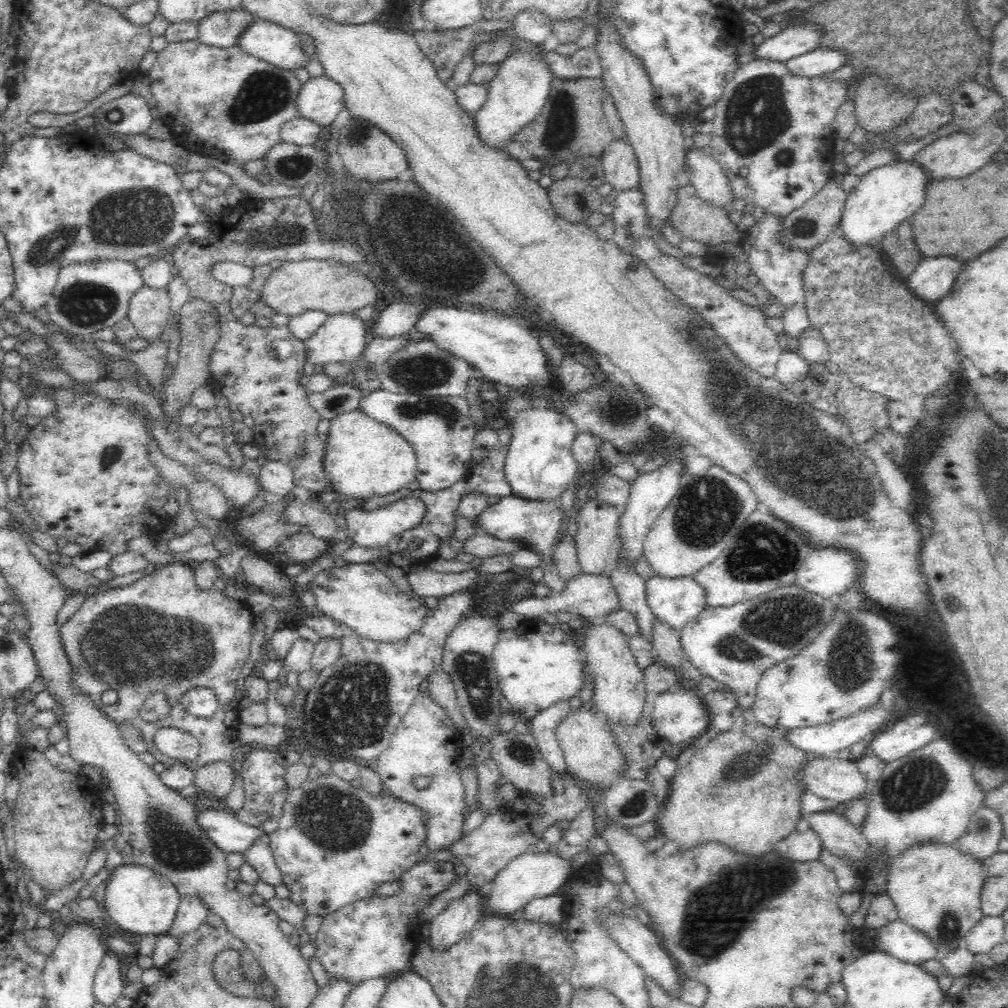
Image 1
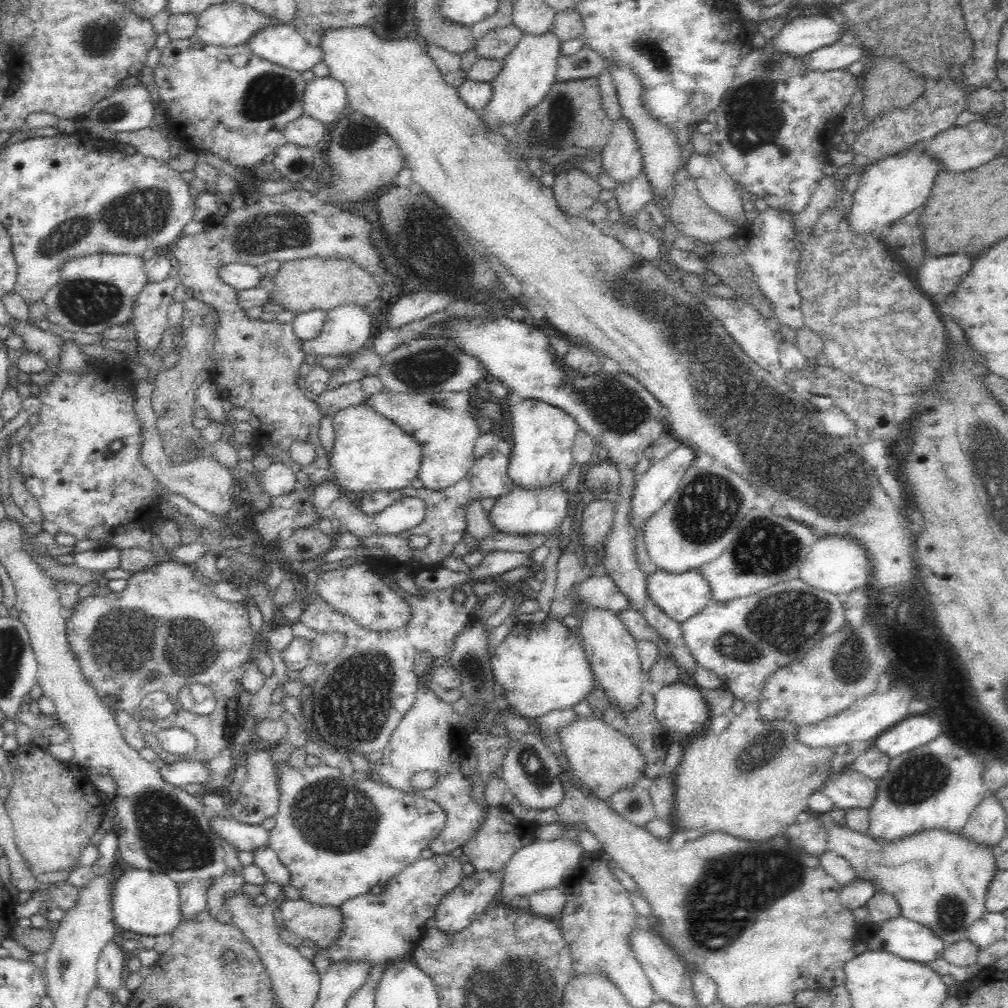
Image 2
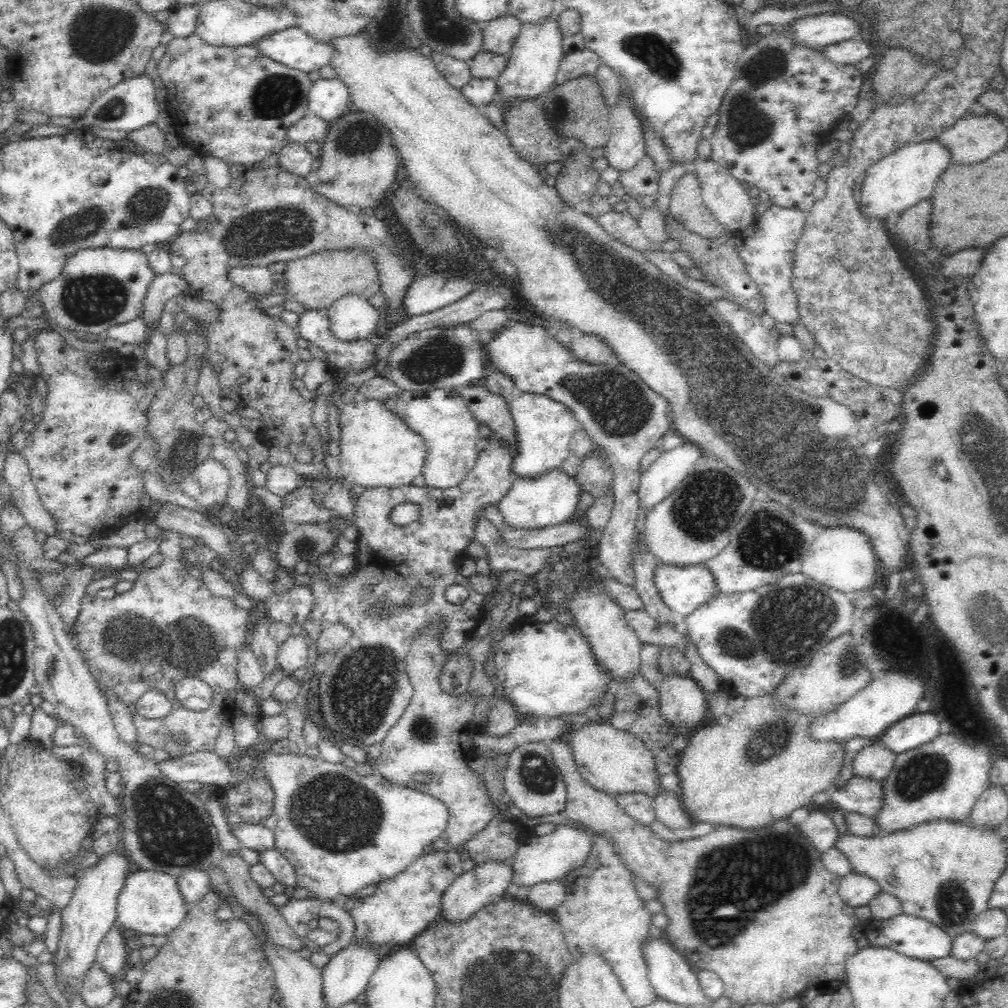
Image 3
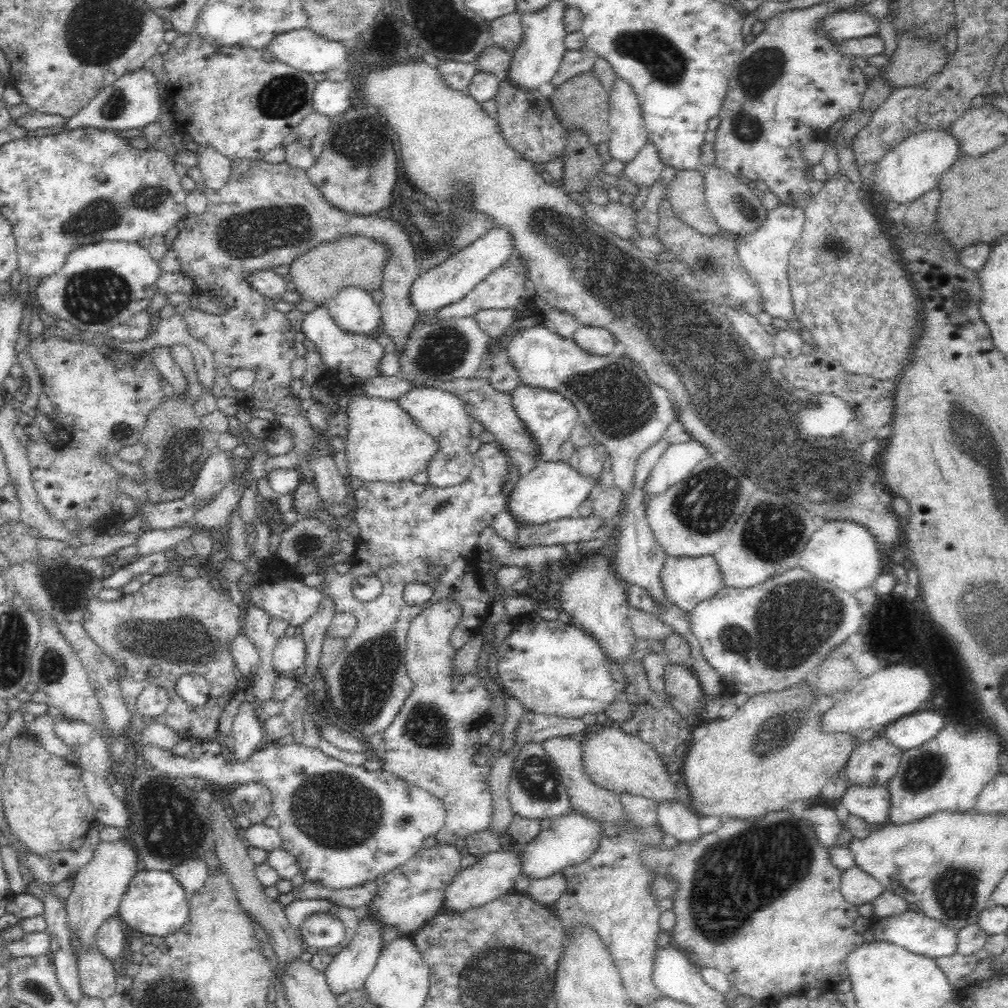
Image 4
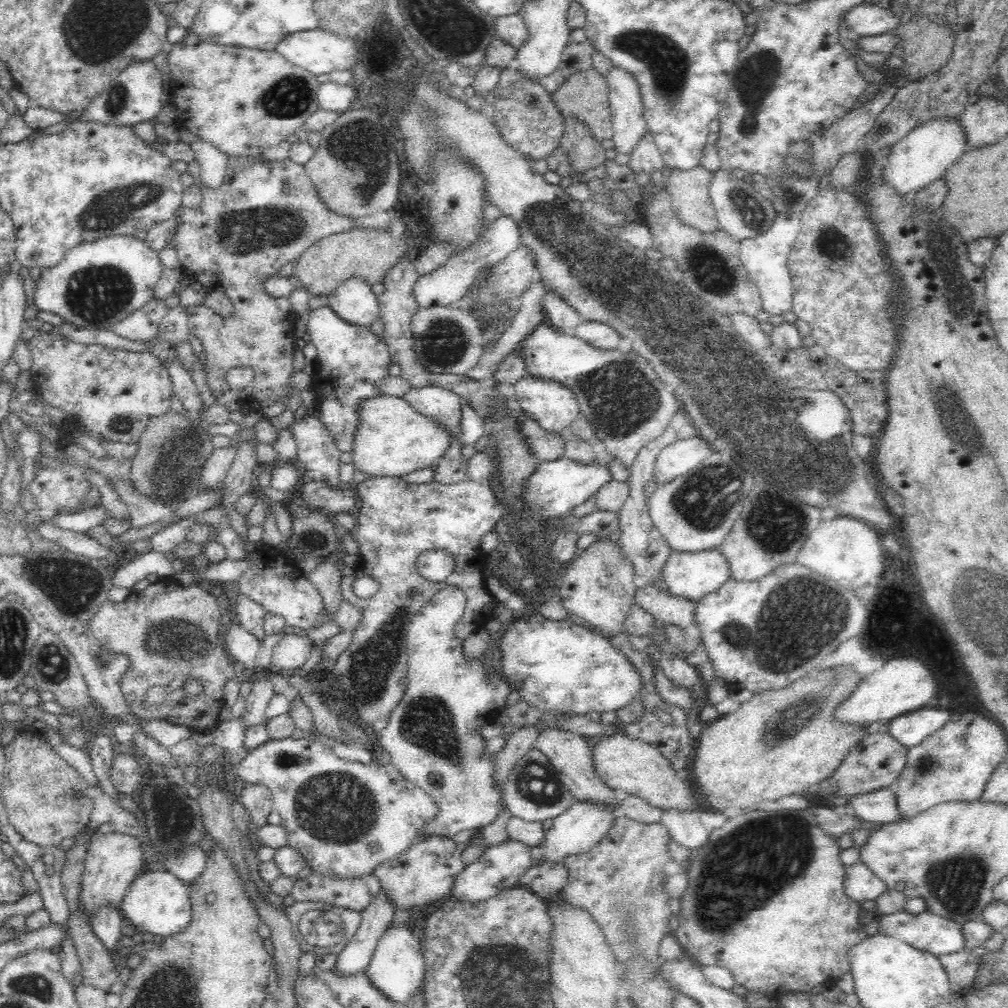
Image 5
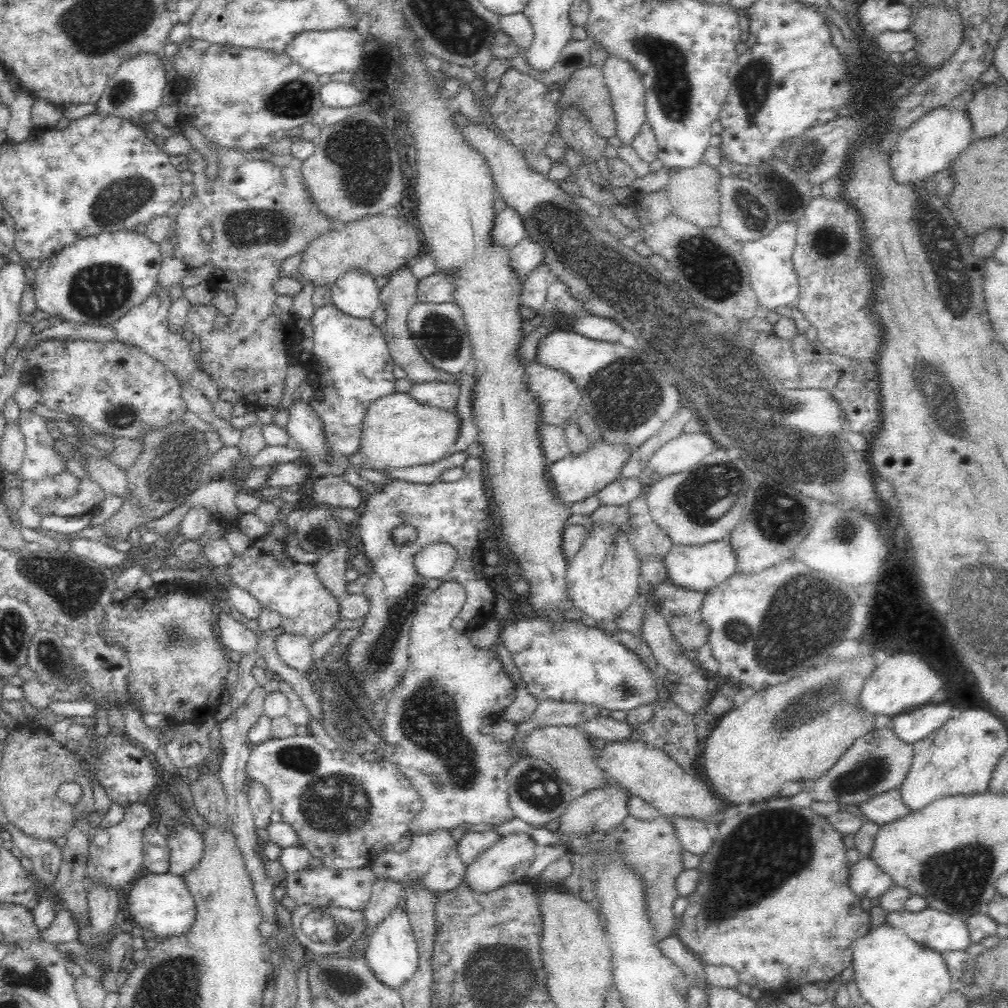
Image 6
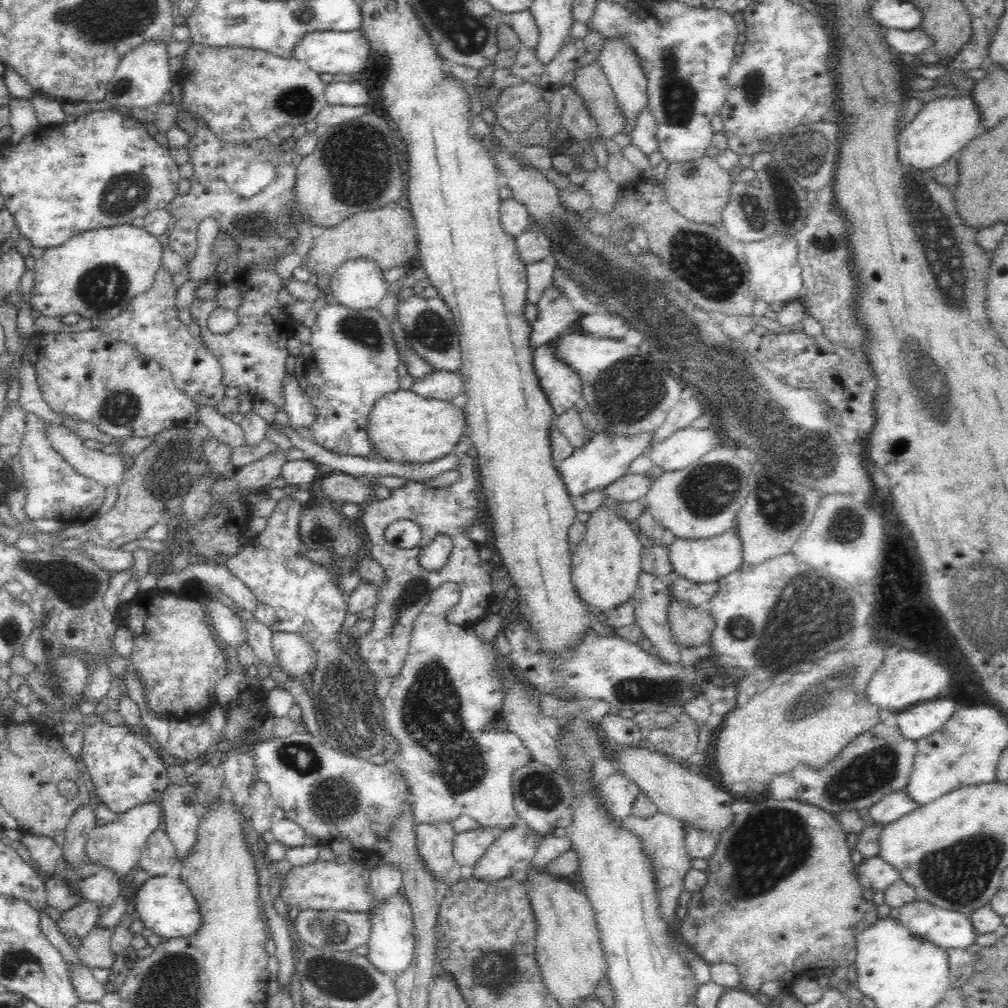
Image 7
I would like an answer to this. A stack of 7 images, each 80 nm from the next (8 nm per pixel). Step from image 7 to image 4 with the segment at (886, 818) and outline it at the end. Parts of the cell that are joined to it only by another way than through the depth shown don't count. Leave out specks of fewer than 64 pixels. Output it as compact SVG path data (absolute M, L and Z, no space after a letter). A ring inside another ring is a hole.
M848 784L839 802L846 807L850 815L856 815L872 824L885 824L888 816L888 789L886 786L864 786Z

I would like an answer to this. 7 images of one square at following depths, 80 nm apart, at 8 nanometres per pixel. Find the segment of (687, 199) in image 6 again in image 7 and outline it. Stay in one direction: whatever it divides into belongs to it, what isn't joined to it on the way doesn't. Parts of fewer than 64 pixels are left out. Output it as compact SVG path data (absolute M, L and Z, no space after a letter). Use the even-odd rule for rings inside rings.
M704 155L690 162L669 164L662 188L667 202L678 214L700 224L715 225L721 222L721 212L730 198L728 192L733 180L734 175L722 169L716 159Z

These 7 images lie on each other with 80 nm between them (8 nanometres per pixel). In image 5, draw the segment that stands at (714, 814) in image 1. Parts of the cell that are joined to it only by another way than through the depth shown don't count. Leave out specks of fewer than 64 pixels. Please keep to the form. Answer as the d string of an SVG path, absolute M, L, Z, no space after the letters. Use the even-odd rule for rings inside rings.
M825 665L825 670L818 674L816 680L806 676L786 688L753 693L750 700L741 704L733 713L704 724L696 737L697 744L692 756L694 786L704 799L702 808L719 814L736 813L756 810L767 800L777 801L795 794L808 798L818 791L818 785L829 778L862 737L867 735L867 727L864 725L840 723L834 719L836 706L854 692L860 681L860 676L852 666L830 670Z

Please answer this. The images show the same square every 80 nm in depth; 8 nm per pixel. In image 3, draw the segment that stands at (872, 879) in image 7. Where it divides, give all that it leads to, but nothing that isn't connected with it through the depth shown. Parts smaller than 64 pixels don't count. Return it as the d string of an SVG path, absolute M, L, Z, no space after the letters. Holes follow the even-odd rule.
M852 873L842 878L839 886L839 896L845 905L853 908L868 905L871 899L882 893L880 886L868 876Z

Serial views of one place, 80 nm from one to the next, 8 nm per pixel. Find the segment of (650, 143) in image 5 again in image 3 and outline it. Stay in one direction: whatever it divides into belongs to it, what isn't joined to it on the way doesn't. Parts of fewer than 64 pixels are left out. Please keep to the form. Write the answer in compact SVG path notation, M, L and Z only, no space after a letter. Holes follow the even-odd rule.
M645 155L642 160L629 171L619 174L619 183L629 197L638 200L640 196L655 197L658 191L659 177L652 158Z

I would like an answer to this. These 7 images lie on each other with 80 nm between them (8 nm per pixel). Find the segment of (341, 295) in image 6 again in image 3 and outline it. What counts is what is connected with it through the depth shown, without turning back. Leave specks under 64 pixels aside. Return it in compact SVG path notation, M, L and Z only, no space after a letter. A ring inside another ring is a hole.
M346 295L327 308L330 331L336 339L355 341L368 338L378 326L378 309L360 295Z

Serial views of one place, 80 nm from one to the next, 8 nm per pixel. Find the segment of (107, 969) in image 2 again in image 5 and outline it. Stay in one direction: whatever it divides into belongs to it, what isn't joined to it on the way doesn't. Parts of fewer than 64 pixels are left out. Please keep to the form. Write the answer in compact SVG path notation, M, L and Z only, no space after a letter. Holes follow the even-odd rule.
M102 908L94 916L94 922L91 924L94 935L105 945L105 948L111 953L117 951L123 938L123 918L117 908Z

